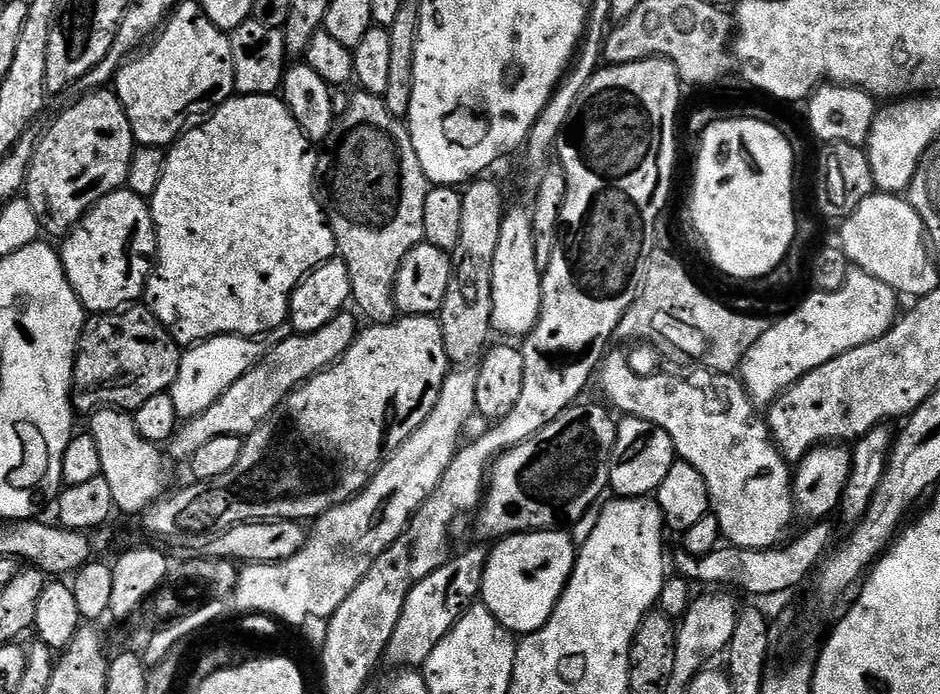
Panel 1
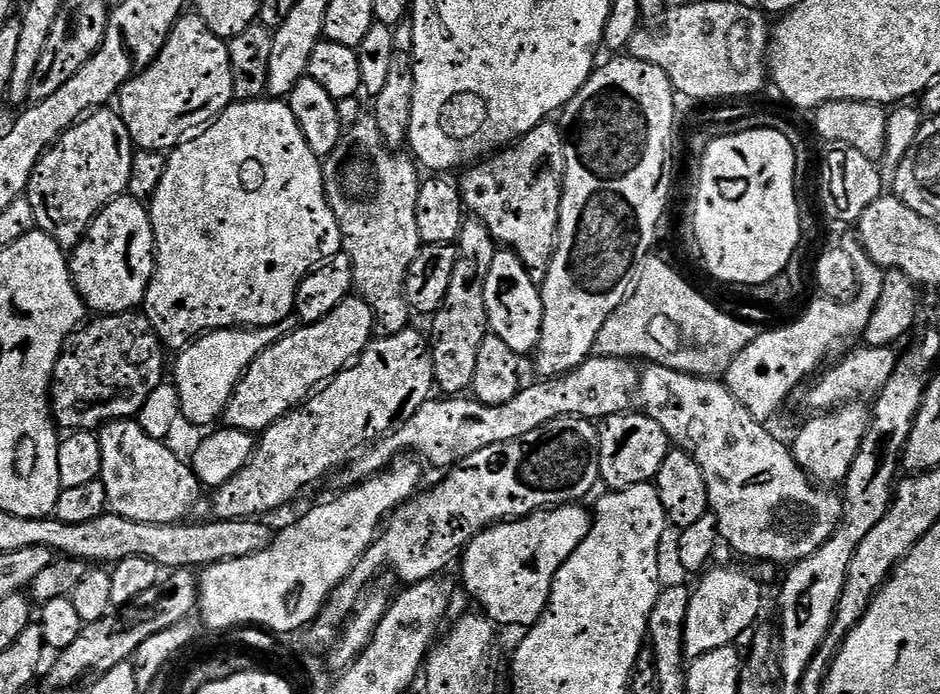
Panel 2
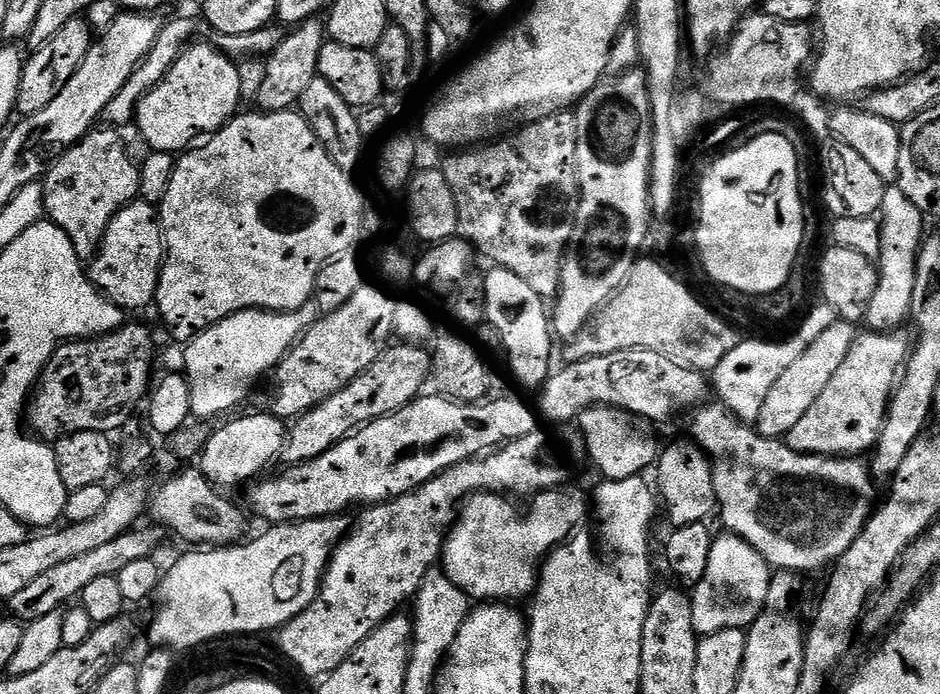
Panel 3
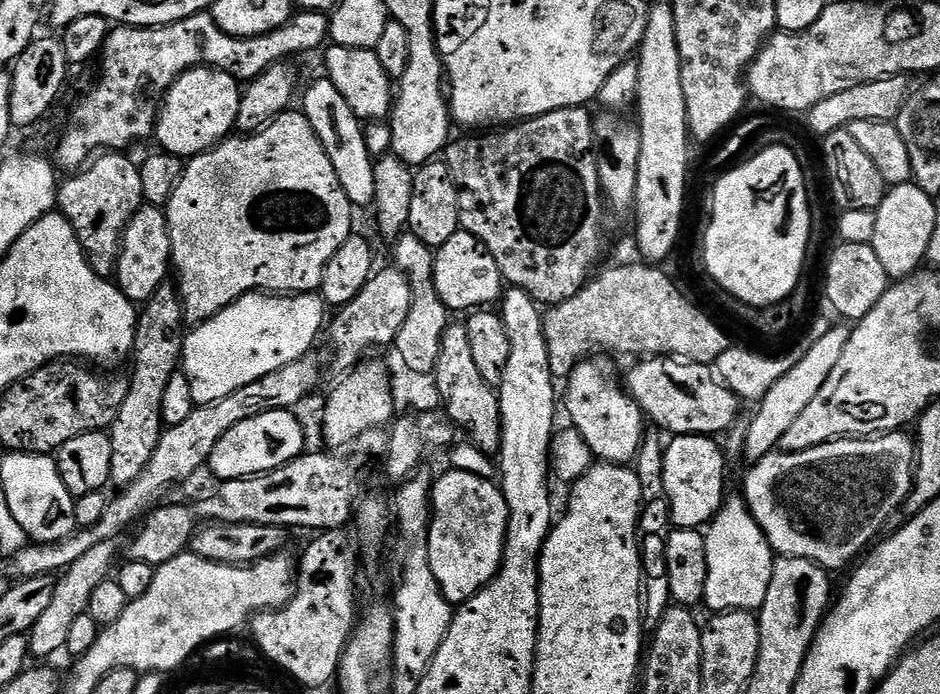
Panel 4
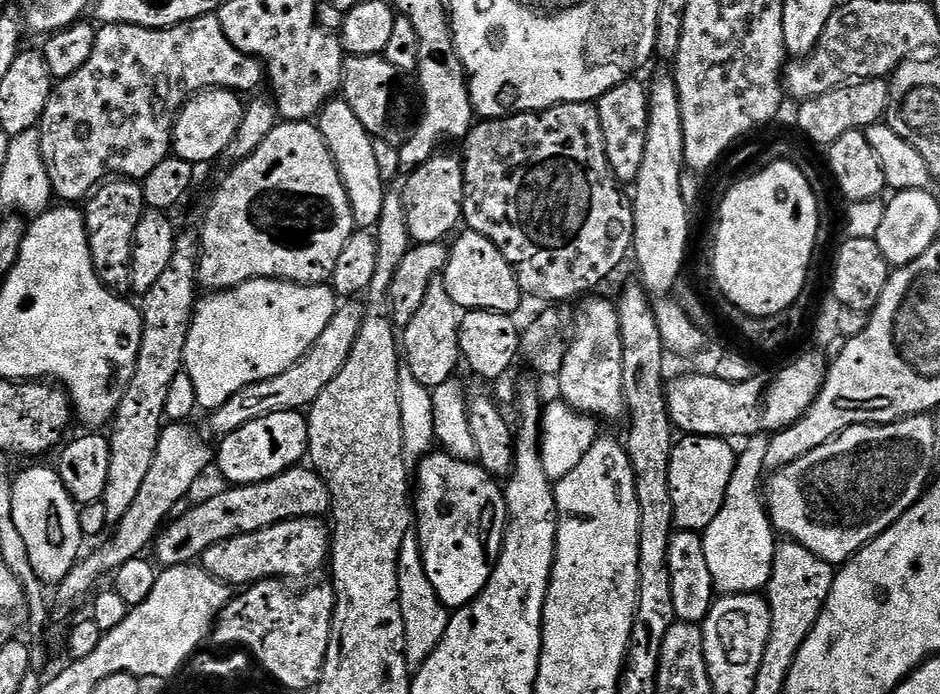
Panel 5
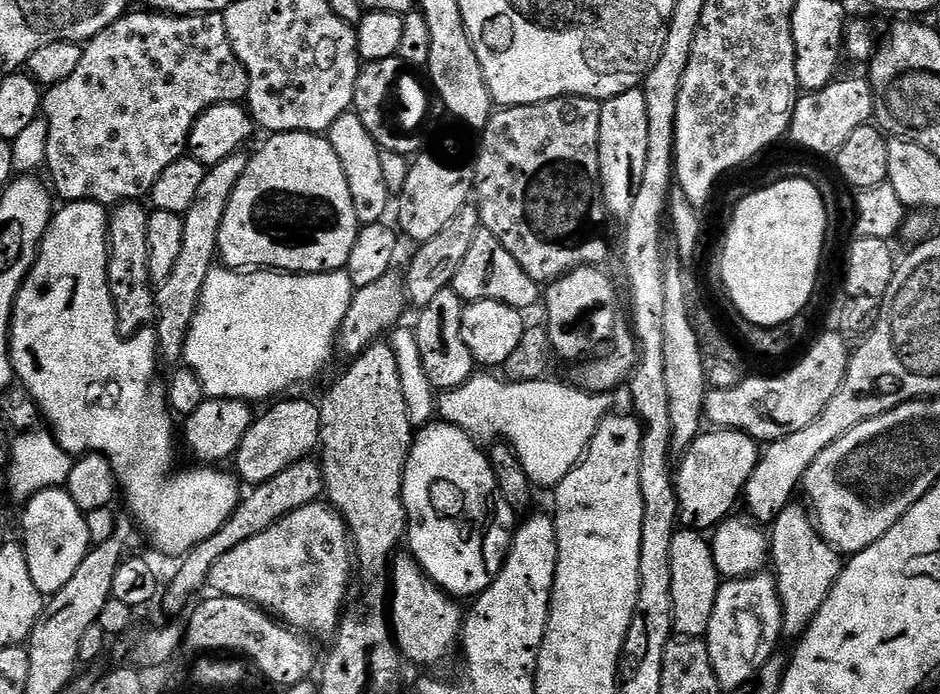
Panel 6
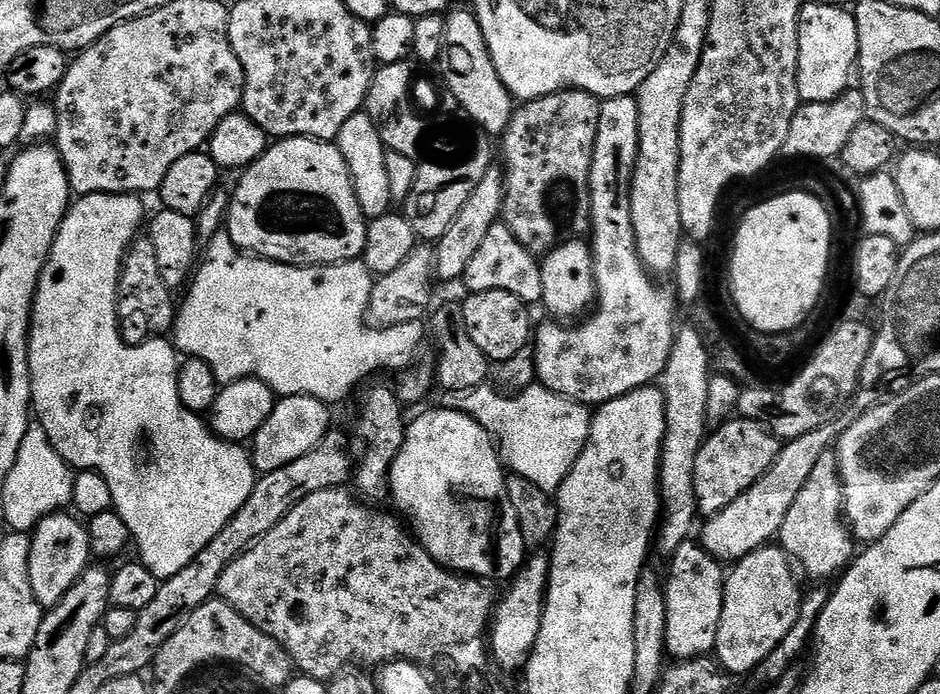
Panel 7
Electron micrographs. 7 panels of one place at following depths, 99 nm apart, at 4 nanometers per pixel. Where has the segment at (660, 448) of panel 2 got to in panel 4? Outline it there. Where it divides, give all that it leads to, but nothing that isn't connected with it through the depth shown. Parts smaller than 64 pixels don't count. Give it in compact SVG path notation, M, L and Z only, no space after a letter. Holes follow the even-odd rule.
M597 354L591 360L584 360L577 366L568 376L566 387L568 393L563 393L562 404L568 407L568 416L571 427L576 429L578 434L582 434L582 438L586 442L586 446L590 446L593 457L597 461L606 464L622 464L631 465L635 461L636 455L640 453L640 444L643 442L646 429L646 417L641 412L636 401L628 395L625 385L616 377L615 359L609 358L604 354Z

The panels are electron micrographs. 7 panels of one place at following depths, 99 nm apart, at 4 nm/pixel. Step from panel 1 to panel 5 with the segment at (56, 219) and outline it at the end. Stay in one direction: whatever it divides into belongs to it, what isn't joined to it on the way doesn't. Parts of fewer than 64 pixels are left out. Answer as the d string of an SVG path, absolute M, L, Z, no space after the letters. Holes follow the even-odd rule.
M109 178L88 197L83 205L88 231L88 245L98 278L110 291L127 297L132 292L132 251L134 236L146 211L143 183L123 178Z

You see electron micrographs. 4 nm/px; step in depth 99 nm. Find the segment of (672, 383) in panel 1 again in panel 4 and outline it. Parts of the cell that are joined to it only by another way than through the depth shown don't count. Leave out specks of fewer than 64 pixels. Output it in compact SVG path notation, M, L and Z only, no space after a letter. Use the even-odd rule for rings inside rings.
M897 430L867 438L832 440L801 452L777 450L755 461L744 476L742 495L758 526L768 535L773 553L809 560L829 570L847 569L885 531L884 523L903 509L910 494L916 477L918 444L906 433Z

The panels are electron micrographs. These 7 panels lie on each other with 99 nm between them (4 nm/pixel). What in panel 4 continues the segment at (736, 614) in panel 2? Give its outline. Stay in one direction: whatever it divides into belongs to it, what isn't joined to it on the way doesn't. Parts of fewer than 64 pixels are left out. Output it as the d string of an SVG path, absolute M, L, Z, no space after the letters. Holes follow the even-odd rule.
M729 495L720 513L716 515L711 524L707 525L704 532L706 542L706 594L704 595L703 607L709 608L709 613L719 614L721 612L750 612L755 613L766 602L766 590L770 590L770 574L772 573L772 562L774 553L768 535L758 526L753 518L752 511L744 502L743 495Z

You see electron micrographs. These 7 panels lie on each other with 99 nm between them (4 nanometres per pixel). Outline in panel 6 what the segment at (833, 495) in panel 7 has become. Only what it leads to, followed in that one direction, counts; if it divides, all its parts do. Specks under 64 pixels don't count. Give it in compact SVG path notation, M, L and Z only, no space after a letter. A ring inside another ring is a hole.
M788 504L770 526L770 568L776 577L776 589L784 611L783 635L793 638L803 636L812 625L812 619L822 610L822 602L826 602L834 582L840 577L842 567L841 553L824 541L809 509L801 504Z

